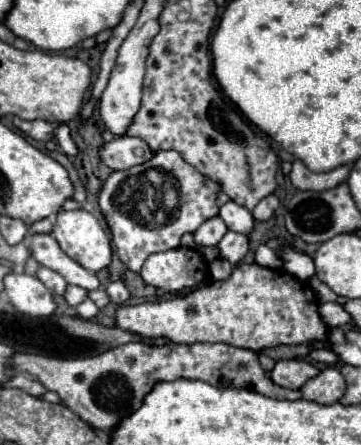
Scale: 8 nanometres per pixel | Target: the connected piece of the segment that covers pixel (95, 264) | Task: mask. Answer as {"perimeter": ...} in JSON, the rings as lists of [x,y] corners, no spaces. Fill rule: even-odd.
{"perimeter":[[[85,209],[59,211],[53,237],[71,259],[89,271],[101,271],[111,263],[111,239]]]}

